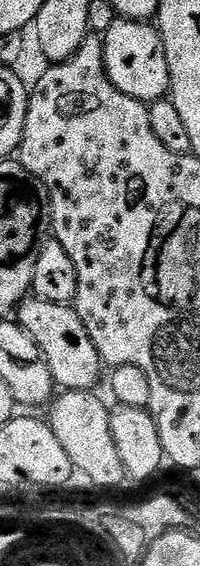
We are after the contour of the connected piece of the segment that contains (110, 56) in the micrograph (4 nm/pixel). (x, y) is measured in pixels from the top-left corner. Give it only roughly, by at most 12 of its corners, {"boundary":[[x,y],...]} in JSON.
{"boundary":[[118,17],[103,34],[107,76],[146,104],[168,95],[156,25]]}

